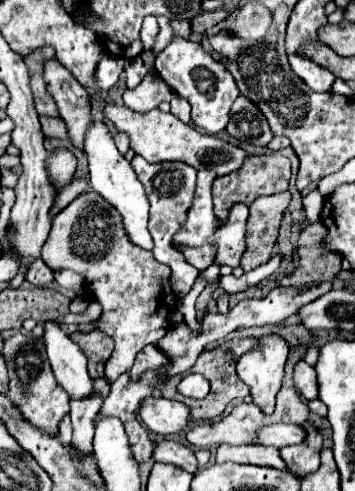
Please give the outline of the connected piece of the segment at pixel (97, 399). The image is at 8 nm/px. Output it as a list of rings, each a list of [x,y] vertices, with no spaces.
[[[99,391],[91,393],[85,399],[69,399],[71,411],[69,417],[73,421],[73,447],[77,451],[91,451],[91,439],[93,439],[93,417],[97,415],[99,407],[103,403],[103,395]]]

